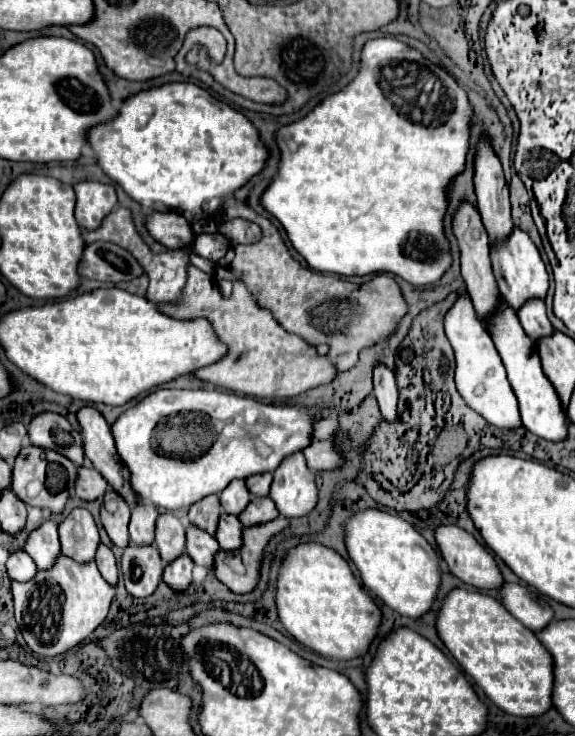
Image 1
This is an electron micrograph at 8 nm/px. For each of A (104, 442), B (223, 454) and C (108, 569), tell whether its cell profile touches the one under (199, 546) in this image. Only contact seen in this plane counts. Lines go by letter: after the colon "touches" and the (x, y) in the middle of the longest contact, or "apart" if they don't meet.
A: apart
B: apart
C: apart

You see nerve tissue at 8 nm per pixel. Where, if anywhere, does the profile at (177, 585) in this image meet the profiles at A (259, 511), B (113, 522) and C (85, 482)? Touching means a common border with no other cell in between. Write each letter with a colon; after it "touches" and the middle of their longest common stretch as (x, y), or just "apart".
A: apart
B: apart
C: apart

